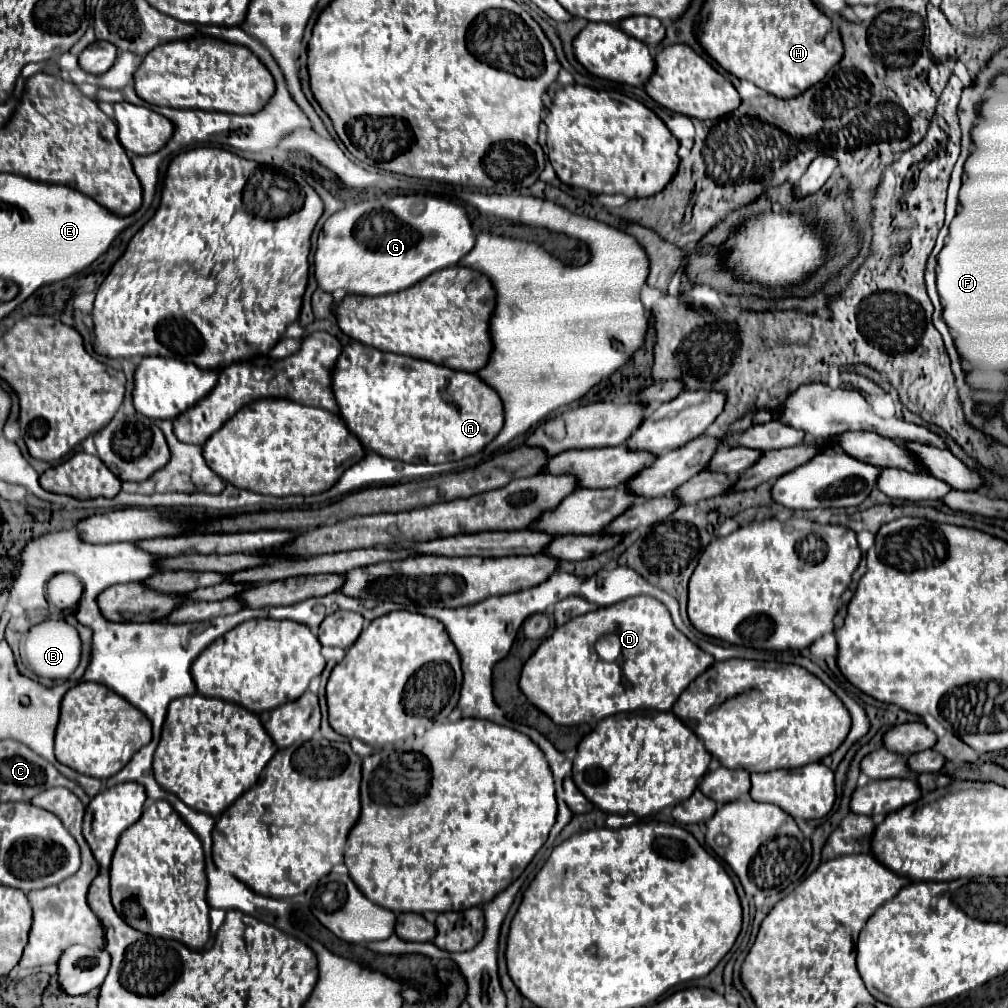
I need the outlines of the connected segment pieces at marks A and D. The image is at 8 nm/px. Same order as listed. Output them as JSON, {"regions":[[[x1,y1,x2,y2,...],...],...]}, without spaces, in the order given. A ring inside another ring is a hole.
{"regions":[[[355,340,343,348,333,372,333,390,341,408,341,418,361,440,361,444,367,446,367,450,385,458,415,464,463,460,481,452,503,430,505,424,505,410,499,394,471,372,459,372,427,360,381,352]],[[635,596,557,626,555,632,525,662,519,686,523,694,527,694,527,698,559,726,597,724,599,720,619,712,643,708,671,710,683,688,687,688,695,676,705,672,713,660,715,658,711,654,703,652,675,628,665,604,653,596]]]}

